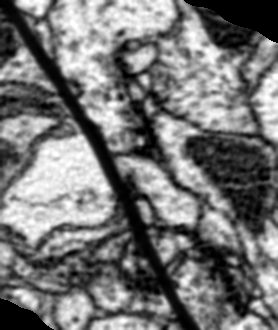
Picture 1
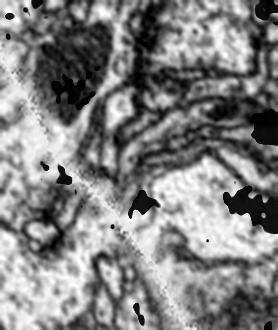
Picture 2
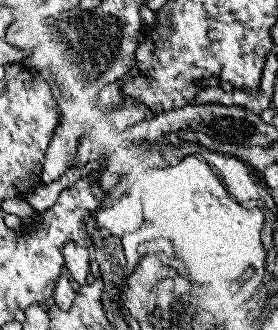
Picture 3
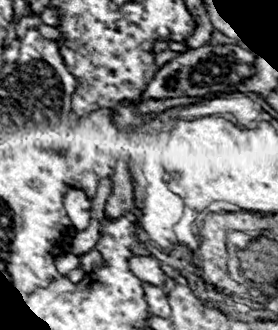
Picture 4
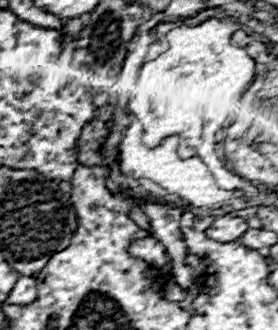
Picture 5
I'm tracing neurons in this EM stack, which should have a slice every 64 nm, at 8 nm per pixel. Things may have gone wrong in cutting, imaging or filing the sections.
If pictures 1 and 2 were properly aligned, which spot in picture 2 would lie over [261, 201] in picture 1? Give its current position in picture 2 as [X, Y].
[80, 43]

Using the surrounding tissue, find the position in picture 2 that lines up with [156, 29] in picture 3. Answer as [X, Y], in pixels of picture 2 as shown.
[142, 30]

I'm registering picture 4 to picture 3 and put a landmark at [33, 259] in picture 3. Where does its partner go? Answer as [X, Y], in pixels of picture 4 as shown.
[116, 294]

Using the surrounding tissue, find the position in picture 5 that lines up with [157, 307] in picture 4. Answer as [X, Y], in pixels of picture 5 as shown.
[266, 240]

